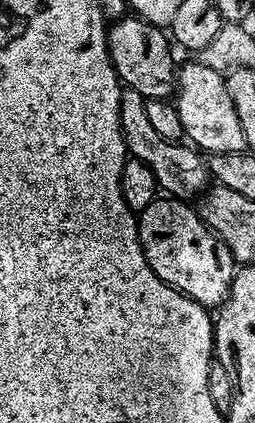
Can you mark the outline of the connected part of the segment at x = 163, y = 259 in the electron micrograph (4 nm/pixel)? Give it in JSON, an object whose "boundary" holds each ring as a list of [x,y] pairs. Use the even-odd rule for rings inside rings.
{"boundary":[[[158,197],[150,205],[146,205],[144,211],[139,212],[138,226],[144,256],[150,265],[150,269],[154,269],[156,276],[174,290],[181,291],[182,294],[198,301],[203,307],[219,308],[228,295],[232,279],[238,270],[238,264],[228,246],[216,236],[215,231],[211,231],[205,225],[204,220],[200,218],[199,210],[183,199]]]}

